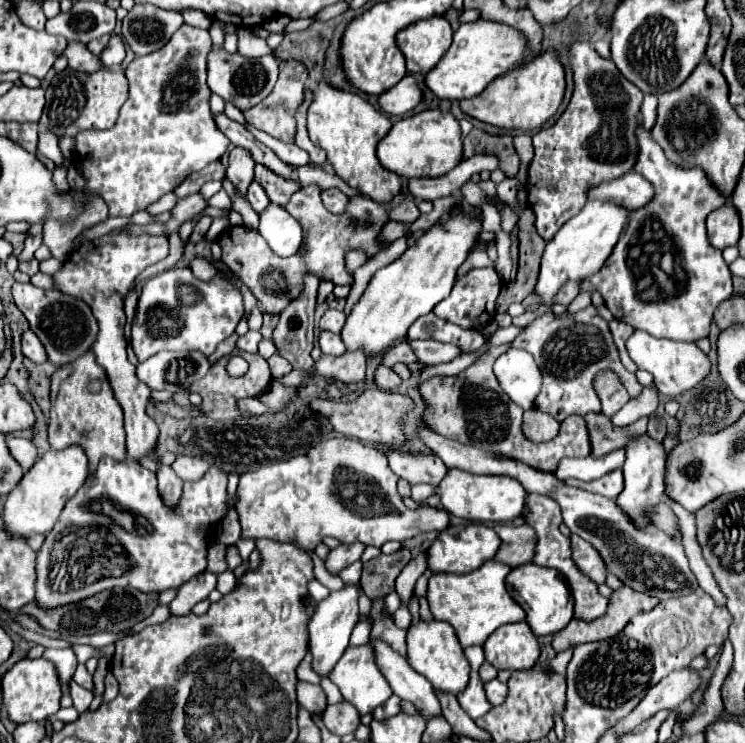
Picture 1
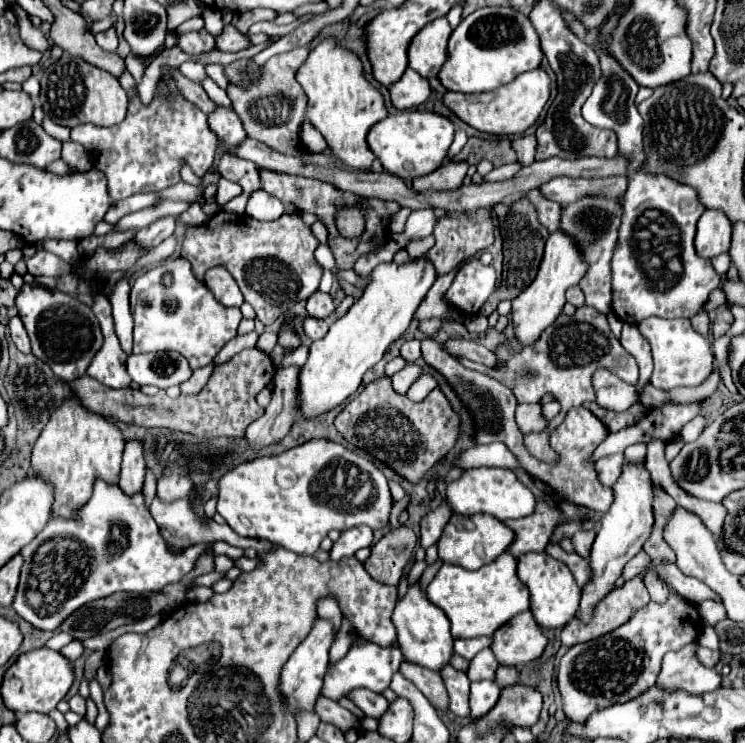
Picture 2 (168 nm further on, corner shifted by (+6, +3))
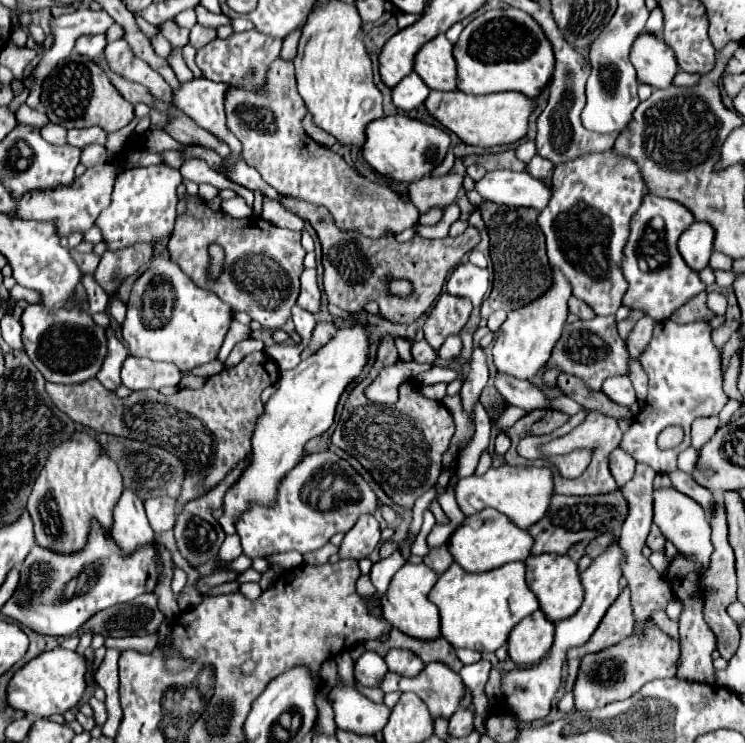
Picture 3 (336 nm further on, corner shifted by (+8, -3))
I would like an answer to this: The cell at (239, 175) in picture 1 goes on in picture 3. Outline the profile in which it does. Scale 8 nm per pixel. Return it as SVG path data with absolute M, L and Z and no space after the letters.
M196 78L188 84L182 84L182 88L174 92L174 102L198 126L210 130L220 140L228 142L233 152L239 153L241 147L238 138L226 126L226 112L224 112L226 90L228 84L212 82L208 78Z

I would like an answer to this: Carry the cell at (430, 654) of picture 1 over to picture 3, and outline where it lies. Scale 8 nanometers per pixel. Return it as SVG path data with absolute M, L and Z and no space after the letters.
M404 564L396 576L392 578L392 584L386 594L382 594L382 608L384 618L406 636L412 636L416 640L436 640L440 638L440 614L438 608L428 600L428 592L436 584L438 576L424 564Z

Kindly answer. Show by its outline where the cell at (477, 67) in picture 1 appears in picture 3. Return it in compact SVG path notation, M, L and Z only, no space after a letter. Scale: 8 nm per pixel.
M488 10L476 16L454 44L458 66L458 90L468 94L492 94L516 90L538 96L552 78L554 54L538 22L522 10Z

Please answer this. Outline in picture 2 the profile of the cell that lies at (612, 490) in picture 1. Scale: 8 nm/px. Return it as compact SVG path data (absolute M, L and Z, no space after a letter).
M612 454L612 456L604 456L596 462L596 472L602 480L602 484L606 486L614 486L616 480L620 478L622 474L622 466L624 466L626 458L624 454Z

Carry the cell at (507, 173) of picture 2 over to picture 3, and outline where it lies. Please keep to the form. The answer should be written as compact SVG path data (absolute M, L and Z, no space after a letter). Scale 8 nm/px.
M534 156L534 158L526 164L526 172L528 172L530 176L538 178L538 180L548 178L550 172L552 172L552 168L554 168L552 162L550 162L550 160L544 160L544 158L540 158L540 156Z

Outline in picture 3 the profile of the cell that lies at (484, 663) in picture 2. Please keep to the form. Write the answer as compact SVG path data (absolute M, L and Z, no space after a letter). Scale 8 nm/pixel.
M480 660L480 662L476 662L472 666L464 666L460 670L460 676L462 676L464 684L472 692L472 700L474 700L476 712L478 712L478 706L482 706L482 712L486 712L486 714L492 712L492 710L488 710L488 698L484 696L484 684L488 680L490 670L492 670L492 664L488 660Z

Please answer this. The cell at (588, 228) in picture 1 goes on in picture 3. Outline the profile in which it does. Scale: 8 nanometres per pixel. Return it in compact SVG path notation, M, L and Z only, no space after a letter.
M554 270L552 290L544 292L540 298L536 298L536 302L530 302L528 306L522 306L520 310L508 314L506 322L496 332L494 342L494 364L498 372L506 372L516 378L532 378L546 364L566 322L566 302L570 296L572 288L568 286L568 280L560 274L560 270Z

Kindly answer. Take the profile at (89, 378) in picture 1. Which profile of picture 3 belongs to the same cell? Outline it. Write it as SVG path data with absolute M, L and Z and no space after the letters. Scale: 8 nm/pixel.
M86 432L72 434L70 440L62 440L52 446L48 462L40 470L32 494L28 498L28 512L34 522L36 544L54 552L76 552L86 544L90 530L90 518L96 518L106 530L112 528L112 510L122 494L122 476L100 450L100 442Z

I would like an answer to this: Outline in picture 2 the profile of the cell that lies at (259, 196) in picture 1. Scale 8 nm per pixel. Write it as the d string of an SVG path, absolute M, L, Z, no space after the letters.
M224 154L218 162L218 172L222 178L240 184L244 188L244 196L250 196L260 188L260 168L250 160L242 160L234 154Z

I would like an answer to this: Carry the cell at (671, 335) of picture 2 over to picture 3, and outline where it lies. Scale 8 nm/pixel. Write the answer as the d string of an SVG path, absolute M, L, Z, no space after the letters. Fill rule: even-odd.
M664 320L656 322L652 340L642 354L640 364L650 378L648 400L632 420L630 428L624 432L620 448L632 454L636 462L644 462L658 474L666 474L676 470L678 454L690 446L692 420L700 416L720 414L720 410L728 402L728 396L722 390L720 350L710 342L710 326L706 322L676 324L672 320ZM668 426L680 426L684 430L684 440L676 448L660 450L656 438Z

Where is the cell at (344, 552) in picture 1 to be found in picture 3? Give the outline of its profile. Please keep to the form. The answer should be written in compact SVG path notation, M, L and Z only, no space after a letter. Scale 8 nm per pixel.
M362 514L358 518L358 522L354 524L354 528L350 532L346 532L346 536L340 544L338 556L360 560L360 558L368 556L378 544L380 544L380 528L378 528L376 518L370 514Z

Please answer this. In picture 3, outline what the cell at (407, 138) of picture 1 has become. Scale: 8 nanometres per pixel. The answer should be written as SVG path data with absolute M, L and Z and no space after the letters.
M392 114L392 116L382 116L368 124L362 154L366 162L382 176L392 178L394 182L410 184L430 174L444 160L448 144L450 136L442 128L408 118L406 114Z

